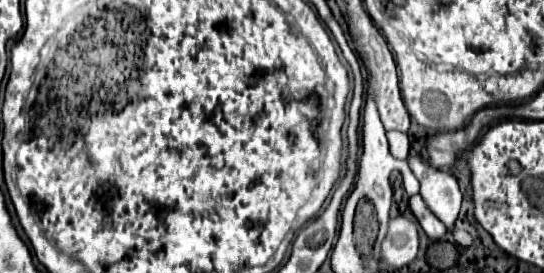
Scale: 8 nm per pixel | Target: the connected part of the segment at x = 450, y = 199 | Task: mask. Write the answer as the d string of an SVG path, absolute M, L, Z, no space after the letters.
M409 156L409 166L421 184L421 196L427 208L447 226L455 224L461 208L461 190L453 174L431 168L419 156Z

